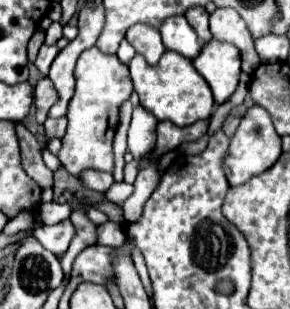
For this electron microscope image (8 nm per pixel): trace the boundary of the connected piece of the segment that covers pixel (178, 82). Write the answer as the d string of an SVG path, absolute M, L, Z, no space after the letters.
M166 50L154 66L150 66L140 54L136 54L130 60L130 74L134 90L140 96L140 104L158 120L170 120L176 126L190 126L192 122L206 120L214 110L214 98L208 82L204 82L204 78L196 74L196 68L192 68L192 60L180 54Z

